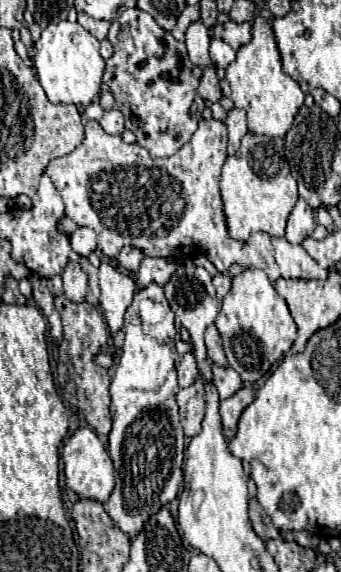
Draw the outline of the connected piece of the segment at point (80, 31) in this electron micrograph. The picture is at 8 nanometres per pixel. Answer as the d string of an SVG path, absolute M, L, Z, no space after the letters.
M65 20L49 24L41 32L41 38L35 42L35 70L51 104L87 106L99 96L105 60L99 54L99 40L81 24Z

